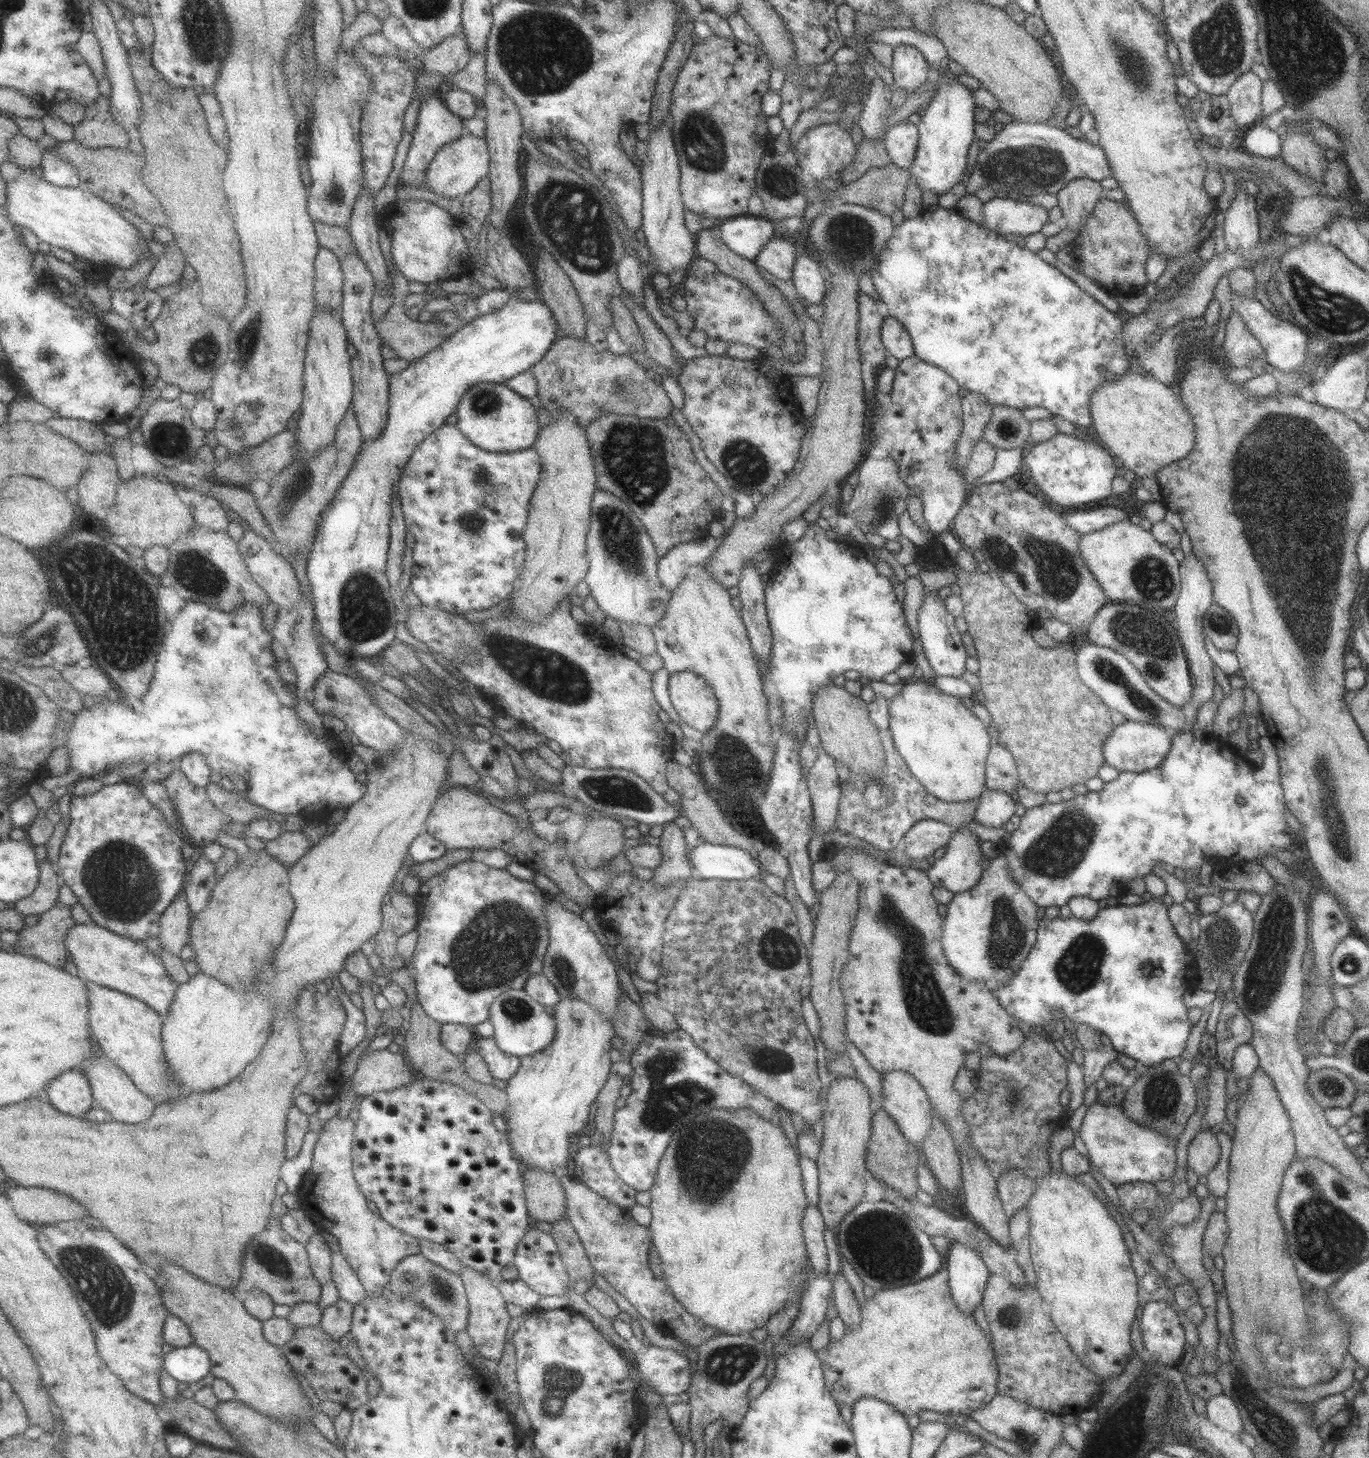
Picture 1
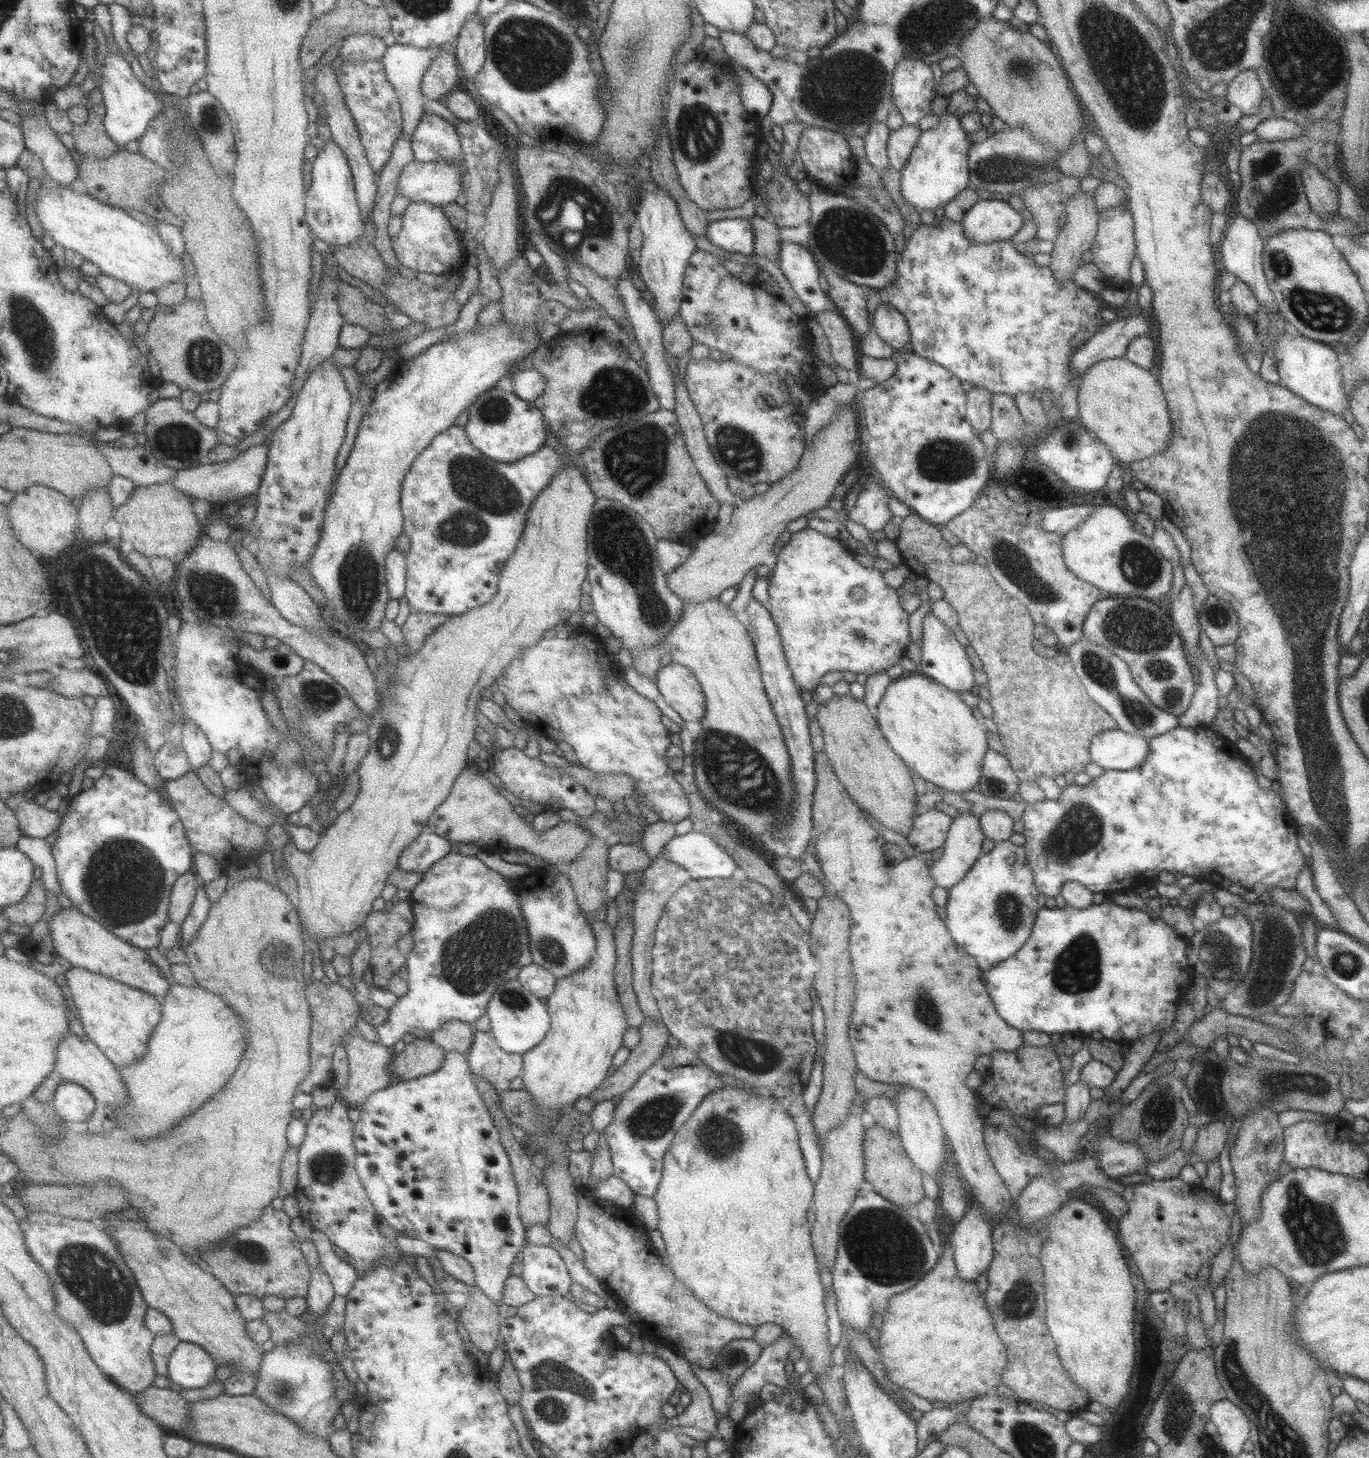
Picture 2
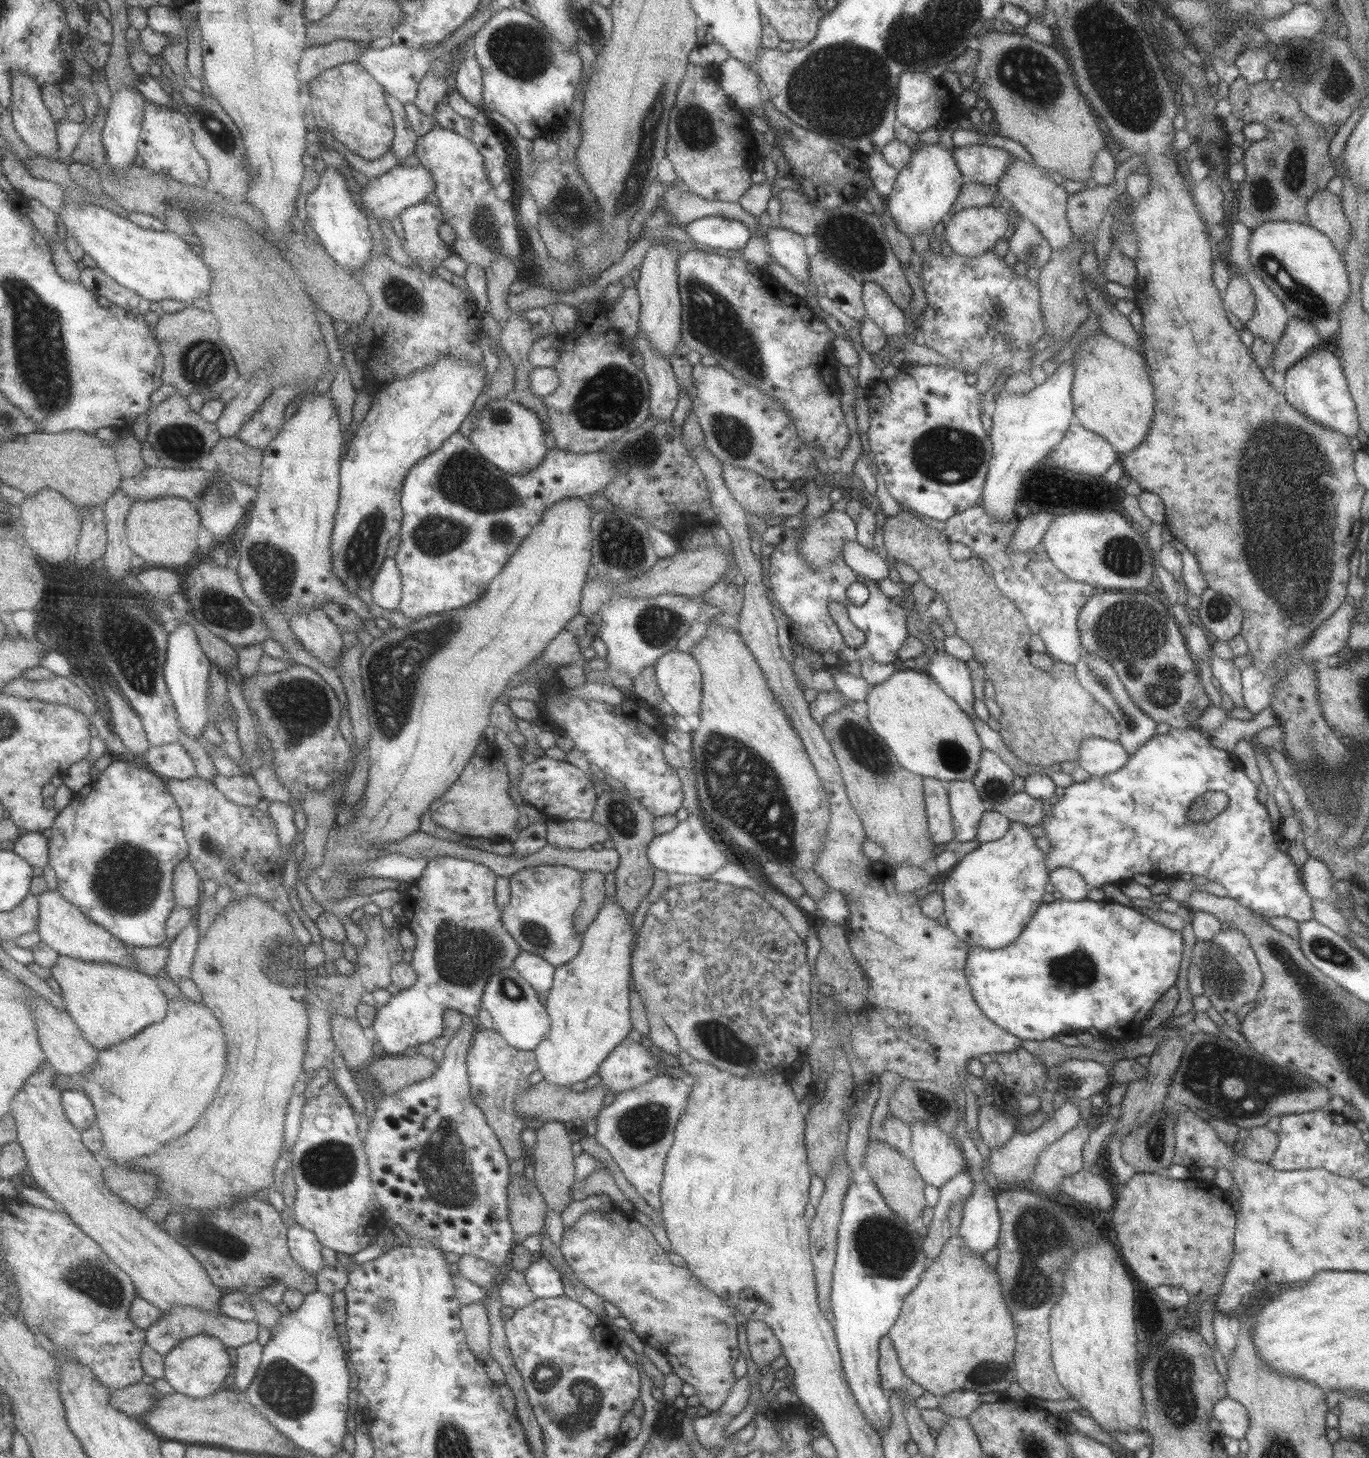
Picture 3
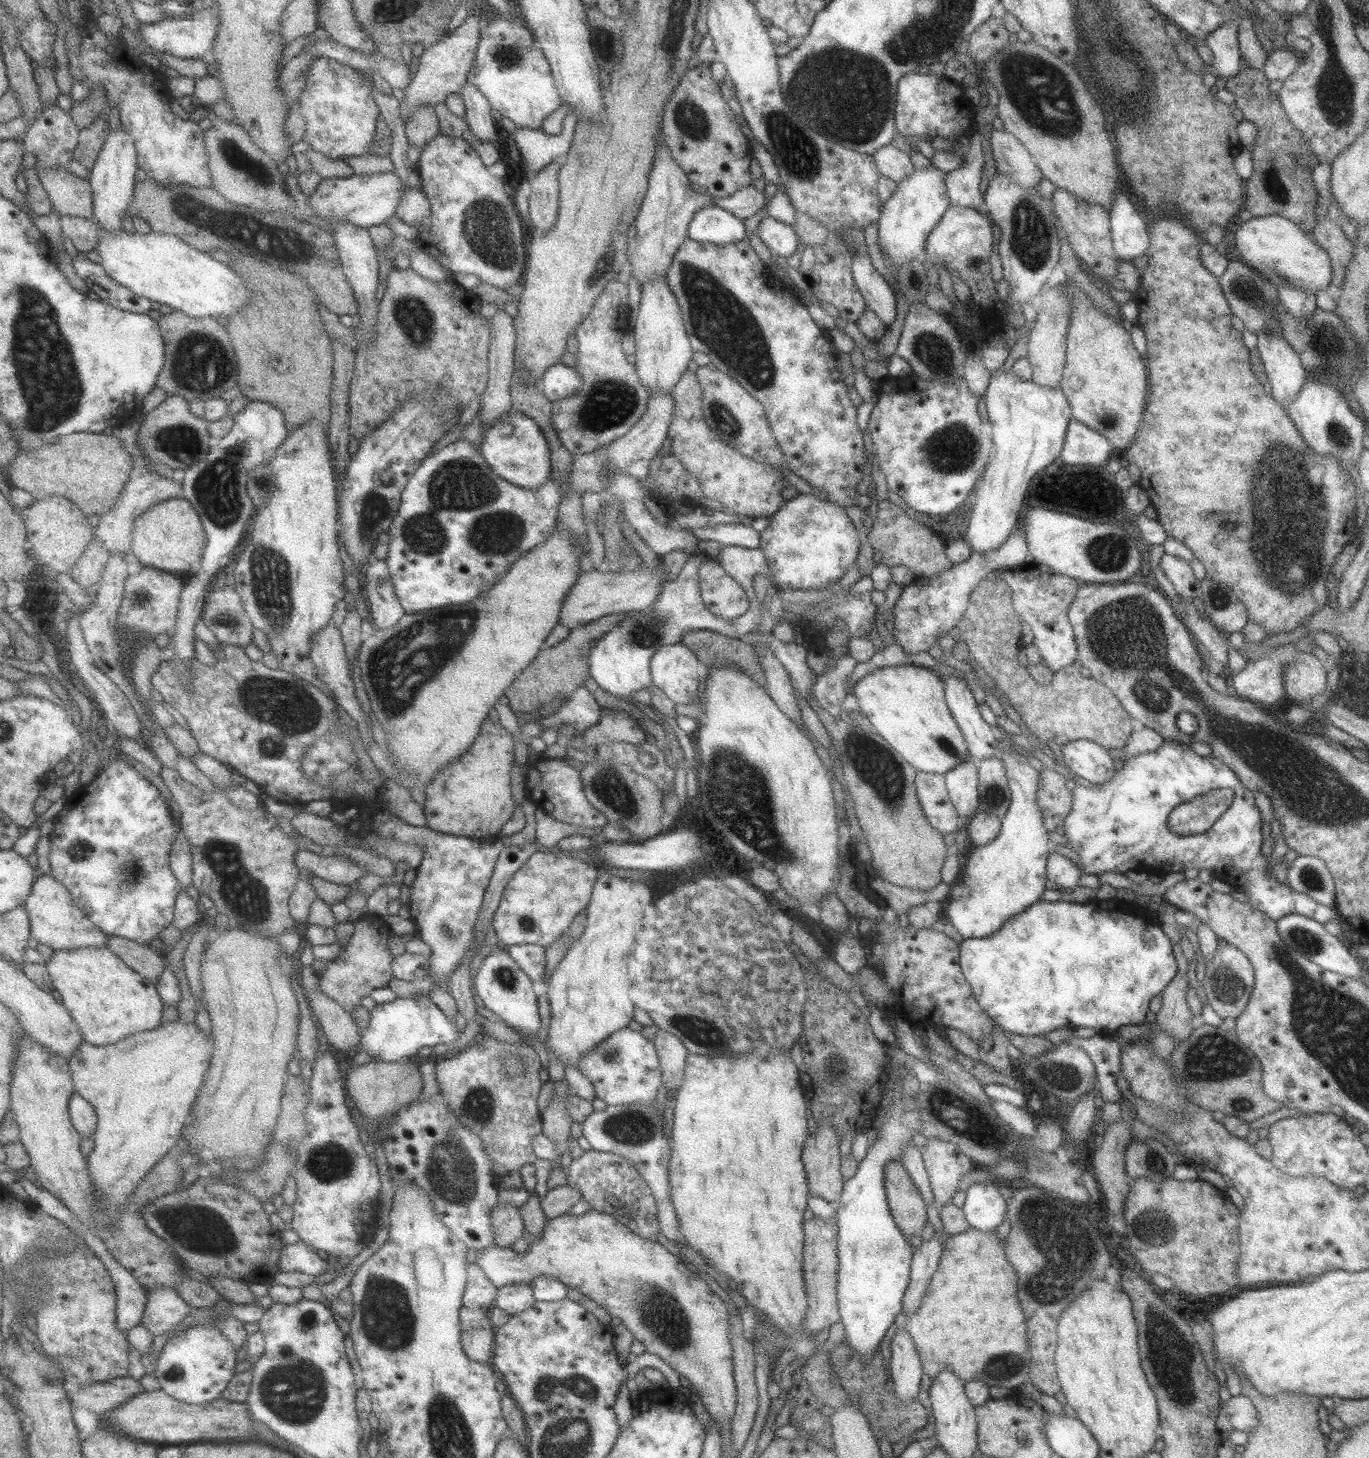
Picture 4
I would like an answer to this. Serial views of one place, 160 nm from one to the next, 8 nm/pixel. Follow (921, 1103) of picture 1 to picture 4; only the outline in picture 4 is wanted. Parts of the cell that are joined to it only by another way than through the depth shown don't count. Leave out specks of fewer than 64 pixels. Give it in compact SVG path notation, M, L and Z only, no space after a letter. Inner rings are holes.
M927 1139L921 1150L922 1163L928 1176L934 1202L939 1206L950 1202L963 1177L976 1168L975 1163L951 1142Z

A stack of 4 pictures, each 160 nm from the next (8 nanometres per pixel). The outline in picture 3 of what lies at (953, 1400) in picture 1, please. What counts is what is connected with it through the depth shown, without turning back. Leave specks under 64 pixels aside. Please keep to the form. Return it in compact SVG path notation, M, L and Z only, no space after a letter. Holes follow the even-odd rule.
M952 1234L943 1245L941 1253L930 1262L929 1266L922 1272L919 1282L915 1288L904 1298L903 1304L900 1308L899 1316L889 1329L888 1335L891 1337L894 1349L897 1353L897 1358L901 1370L907 1375L915 1385L923 1388L929 1394L935 1395L938 1398L953 1392L953 1390L973 1390L979 1394L993 1393L1005 1391L1015 1378L1015 1363L1013 1362L1013 1346L1015 1346L1015 1324L1011 1320L1011 1314L1003 1302L1003 1294L1001 1294L1001 1286L999 1286L999 1279L996 1275L995 1267L989 1266L983 1260L981 1254L971 1252L965 1242L959 1238L957 1234Z

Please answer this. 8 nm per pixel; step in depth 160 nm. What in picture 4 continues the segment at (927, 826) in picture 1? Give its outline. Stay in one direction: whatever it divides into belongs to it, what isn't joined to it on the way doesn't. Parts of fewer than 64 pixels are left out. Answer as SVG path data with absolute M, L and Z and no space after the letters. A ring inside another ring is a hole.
M917 771L914 785L918 803L927 822L943 835L954 832L961 820L951 804L943 775Z

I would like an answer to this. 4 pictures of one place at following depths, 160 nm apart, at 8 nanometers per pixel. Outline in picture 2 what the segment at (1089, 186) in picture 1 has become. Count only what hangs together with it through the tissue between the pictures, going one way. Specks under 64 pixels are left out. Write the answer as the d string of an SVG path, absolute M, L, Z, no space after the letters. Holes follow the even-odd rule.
M1077 190L1075 195L1071 195L1071 199L1065 205L1063 214L1066 216L1066 222L1060 228L1057 234L1057 239L1053 243L1053 248L1050 252L1049 270L1057 281L1071 281L1072 274L1075 272L1079 265L1083 263L1082 254L1085 250L1090 250L1093 239L1097 231L1097 209L1095 209L1094 192L1083 192Z

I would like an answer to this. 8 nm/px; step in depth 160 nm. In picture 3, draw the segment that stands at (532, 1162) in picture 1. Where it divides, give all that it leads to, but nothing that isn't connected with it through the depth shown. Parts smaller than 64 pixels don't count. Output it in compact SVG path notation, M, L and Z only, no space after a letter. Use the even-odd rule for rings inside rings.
M616 896L613 899L605 898L600 904L595 919L588 924L588 927L582 934L579 950L575 953L575 956L572 956L571 960L568 960L565 964L554 967L552 985L549 987L546 998L546 1013L549 1017L550 1031L533 1050L538 1062L537 1071L541 1072L543 1080L567 1088L574 1082L585 1081L589 1076L593 1076L596 1073L599 1063L607 1056L607 1053L611 1052L611 1049L615 1048L615 1045L619 1044L629 1034L631 1021L629 1021L629 998L627 996L629 996L629 950L631 950L631 936L633 936L633 931L631 931L631 923L628 922L630 921L623 914Z

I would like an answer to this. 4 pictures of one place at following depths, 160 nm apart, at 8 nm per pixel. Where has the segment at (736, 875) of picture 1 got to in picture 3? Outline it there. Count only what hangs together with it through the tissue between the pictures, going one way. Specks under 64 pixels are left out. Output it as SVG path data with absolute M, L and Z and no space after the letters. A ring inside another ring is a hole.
M688 813L687 818L679 821L669 832L654 835L649 842L646 855L649 864L663 872L676 872L677 874L696 874L705 877L717 869L727 866L727 856L723 855L703 830L703 824L695 813Z

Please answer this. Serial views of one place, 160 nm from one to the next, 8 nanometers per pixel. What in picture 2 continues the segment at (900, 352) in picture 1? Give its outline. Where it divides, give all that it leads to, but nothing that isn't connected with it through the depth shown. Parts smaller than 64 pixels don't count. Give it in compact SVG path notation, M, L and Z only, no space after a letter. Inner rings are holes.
M887 303L879 304L871 318L874 331L890 347L898 349L910 342L910 332L903 314Z

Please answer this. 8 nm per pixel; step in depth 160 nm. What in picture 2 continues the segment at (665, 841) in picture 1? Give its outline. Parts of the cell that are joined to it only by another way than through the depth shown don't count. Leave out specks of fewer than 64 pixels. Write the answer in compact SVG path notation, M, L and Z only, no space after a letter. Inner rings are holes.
M662 851L656 856L648 867L644 868L642 876L642 884L634 890L633 896L633 915L634 933L632 936L632 947L630 950L632 962L632 989L636 994L636 1001L643 1016L647 1020L660 1022L662 1020L658 1006L651 994L651 968L649 968L649 960L651 960L651 946L653 946L653 930L655 930L655 922L659 920L661 912L663 912L663 902L667 900L667 896L671 896L679 886L690 879L690 874L674 862L671 862Z

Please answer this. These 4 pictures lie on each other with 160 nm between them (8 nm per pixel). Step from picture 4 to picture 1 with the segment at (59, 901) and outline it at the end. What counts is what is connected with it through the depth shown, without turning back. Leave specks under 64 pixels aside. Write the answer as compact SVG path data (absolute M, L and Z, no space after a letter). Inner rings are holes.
M94 922L75 924L69 929L66 945L79 974L97 984L126 992L151 1005L164 1018L170 1014L180 983L166 970L161 955L153 954L144 942L121 936Z

